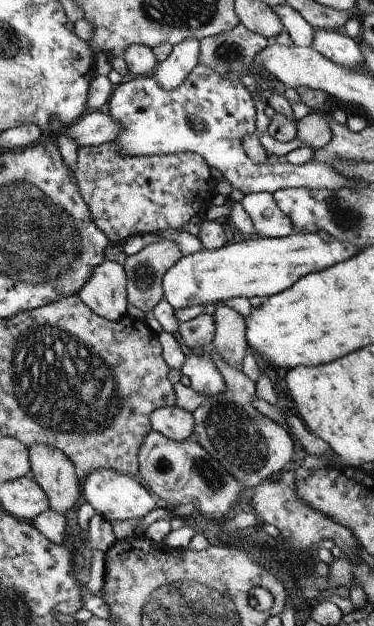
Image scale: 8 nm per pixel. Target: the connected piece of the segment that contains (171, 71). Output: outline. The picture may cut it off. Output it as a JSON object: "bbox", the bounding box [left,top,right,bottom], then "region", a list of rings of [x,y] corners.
{"bbox":[153,38,201,90],"region":[[[196,38],[185,39],[173,46],[170,55],[153,71],[157,82],[165,90],[178,87],[199,63],[200,52],[201,40]]]}

